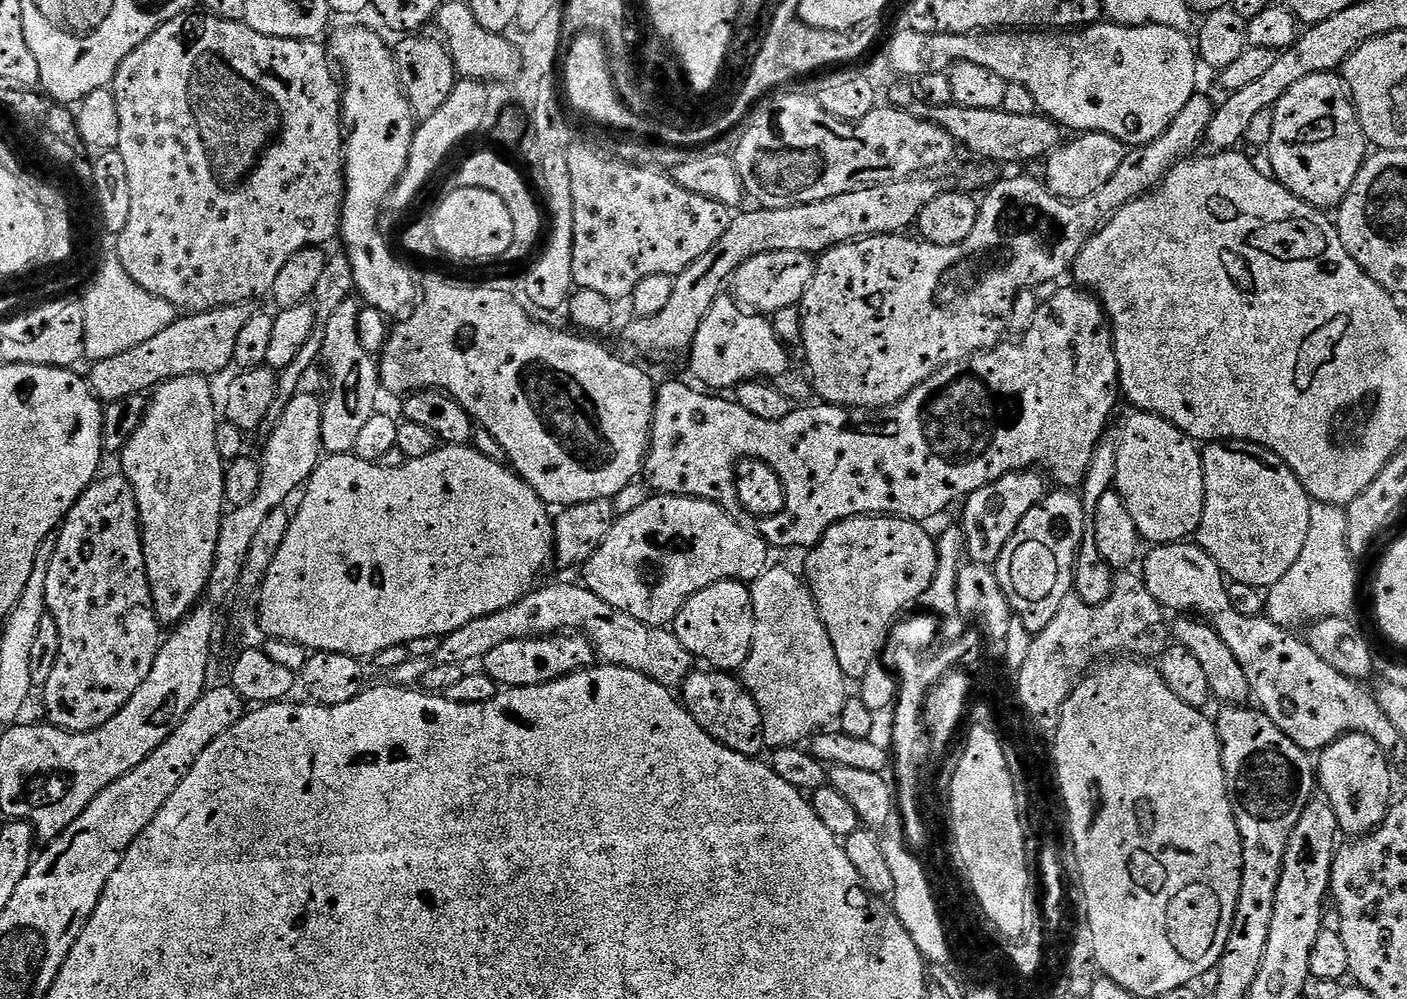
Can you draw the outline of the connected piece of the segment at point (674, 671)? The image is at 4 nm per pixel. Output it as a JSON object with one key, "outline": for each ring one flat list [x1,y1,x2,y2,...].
{"outline":[[580,582,548,584,545,588,537,586,514,602,514,606,506,606,506,610,498,610,474,622,466,622,466,626,458,626,458,630,439,641,434,660,440,664,480,662,486,654,490,654,490,650,494,650,494,646,502,646,502,642,564,634,569,630,587,636,595,655,603,663,646,674,646,678,658,682,663,688,675,689,683,685,684,679,694,671,694,658,686,646,678,642,675,631,667,627,651,628,630,618,630,614,622,614,622,610,614,610,614,606,602,602,598,594]]}

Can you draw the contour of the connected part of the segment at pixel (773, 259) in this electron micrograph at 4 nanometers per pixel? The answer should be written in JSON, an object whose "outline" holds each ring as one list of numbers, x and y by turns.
{"outline":[[800,251,760,253,744,262,733,272,728,282,732,298,742,308,758,313,772,314,799,305,815,272,811,255]]}

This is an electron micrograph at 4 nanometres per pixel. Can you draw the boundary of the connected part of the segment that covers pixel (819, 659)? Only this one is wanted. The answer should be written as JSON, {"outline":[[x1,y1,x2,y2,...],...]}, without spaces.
{"outline":[[769,566,750,584,754,606,754,642,738,676,762,714,764,743,772,750,803,745,817,732,827,729,831,720,832,723,839,721,842,706,846,706,850,695,849,681,842,674,842,666,838,666,838,657,834,654,830,634,826,634,812,590,797,576,788,568]]}

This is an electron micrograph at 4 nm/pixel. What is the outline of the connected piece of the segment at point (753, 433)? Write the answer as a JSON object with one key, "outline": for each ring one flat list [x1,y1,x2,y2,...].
{"outline":[[1062,286,1054,298,1043,301,1040,309,1032,316,1032,325,1024,332,1024,337,1017,344,1001,342,977,356,969,356,956,364,947,364,933,372,926,382,922,382,906,398,902,398,893,407,883,409,880,421,871,428,860,420,855,420,853,413,837,404,816,402,813,408,793,407,792,413,778,422,766,422,766,418,758,418,750,414,750,410,742,410,735,399,723,400,723,395,709,394,699,387,691,388,680,380,668,380,656,390,656,405,652,415,652,434,648,441,648,451,644,457,642,469,643,479,648,479,653,493,662,496,696,496,699,500,708,500,716,504,734,522,738,522,746,530,758,534,773,549,804,548,810,550,830,530,832,526,855,516,899,516,901,520,928,522,931,516,944,512,952,503,963,501,974,490,982,490,982,486,998,482,1011,472,1032,470,1039,466,1048,468,1047,475,1057,480,1064,490,1076,490,1083,485,1086,474,1090,470,1090,462,1094,458,1094,450,1105,439,1104,431,1112,420,1112,411,1116,408,1116,399,1121,399,1120,375,1118,374,1118,358,1112,345,1112,330,1108,318,1104,314,1104,305,1093,293,1079,286]]}

